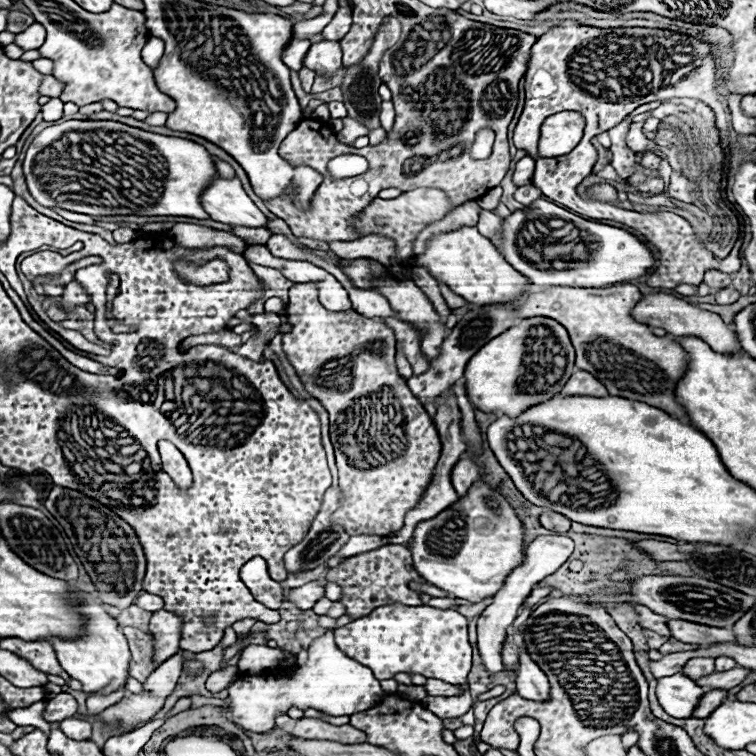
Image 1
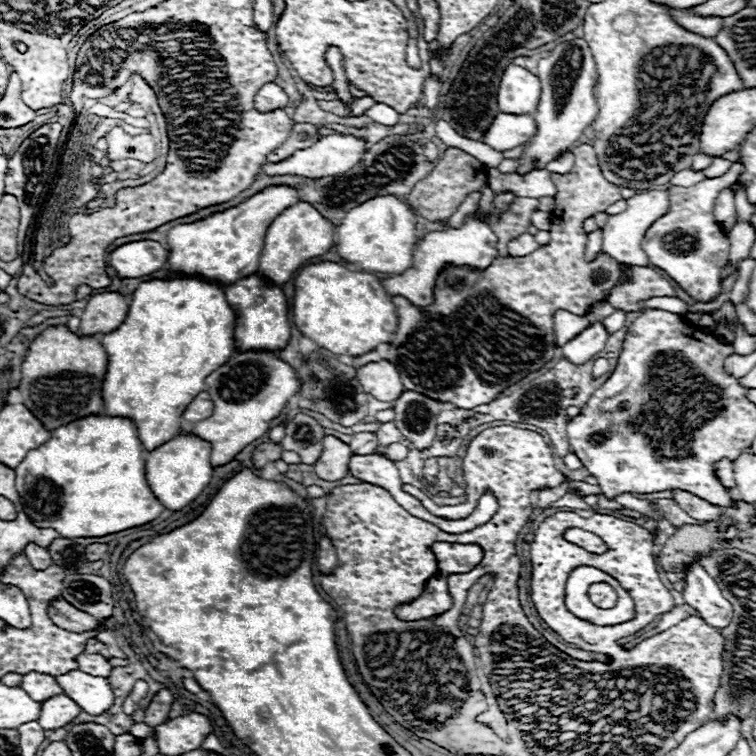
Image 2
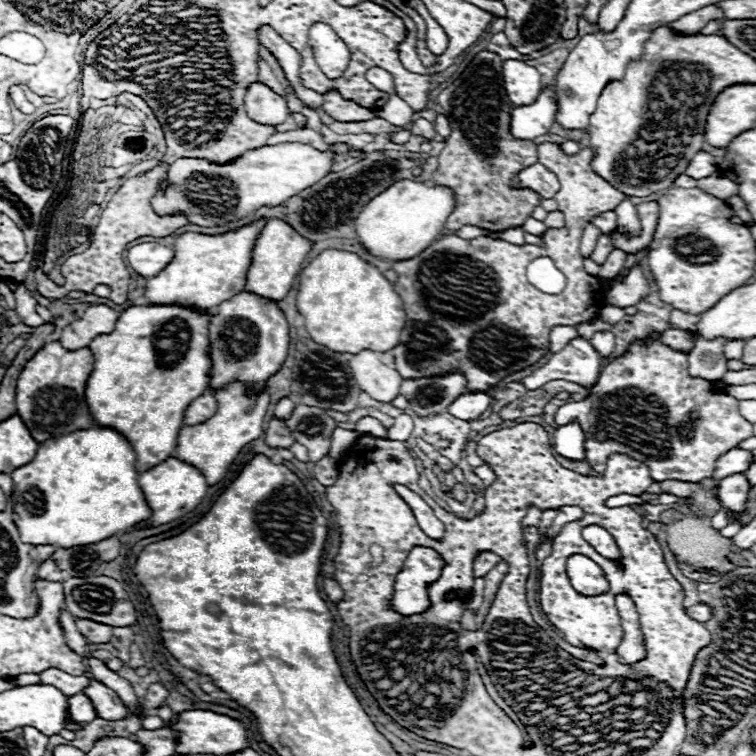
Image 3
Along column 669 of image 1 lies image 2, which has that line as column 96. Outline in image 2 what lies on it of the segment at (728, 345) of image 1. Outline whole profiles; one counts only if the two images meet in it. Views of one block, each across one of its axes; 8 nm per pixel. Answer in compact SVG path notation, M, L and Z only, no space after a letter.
M100 292L94 294L82 314L78 334L106 334L116 330L126 314L128 314L128 300L120 292Z

